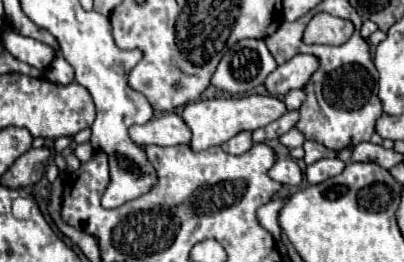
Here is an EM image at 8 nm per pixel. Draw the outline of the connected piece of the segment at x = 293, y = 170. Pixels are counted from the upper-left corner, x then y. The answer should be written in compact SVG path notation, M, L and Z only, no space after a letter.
M279 158L279 160L275 160L275 164L269 170L269 176L275 182L281 182L285 186L297 186L303 180L303 174L301 174L299 166L291 158Z

